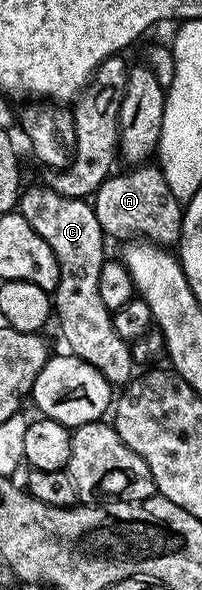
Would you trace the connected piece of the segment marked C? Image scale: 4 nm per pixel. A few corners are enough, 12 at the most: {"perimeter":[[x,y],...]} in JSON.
{"perimeter":[[47,184],[18,212],[58,259],[54,317],[67,352],[109,385],[133,380],[98,275],[106,238],[83,197]]}

